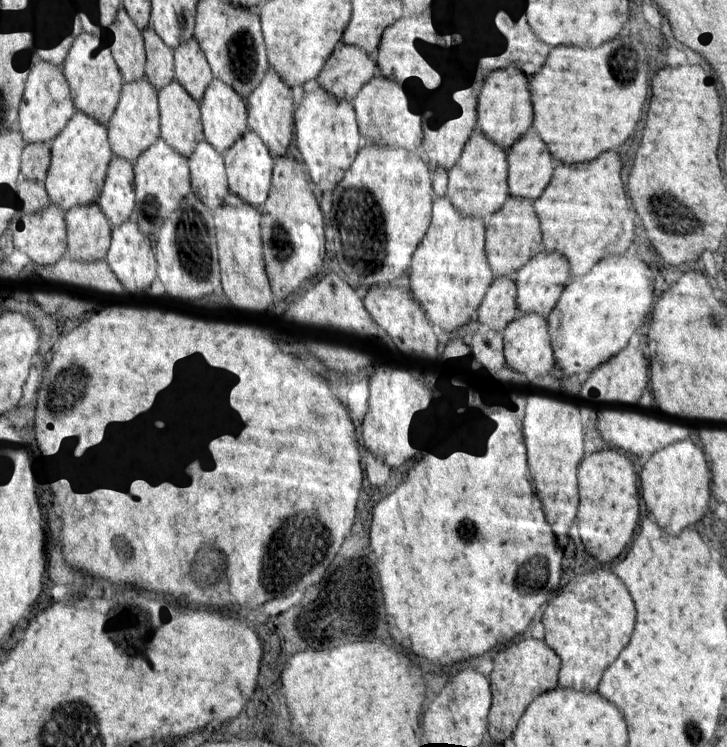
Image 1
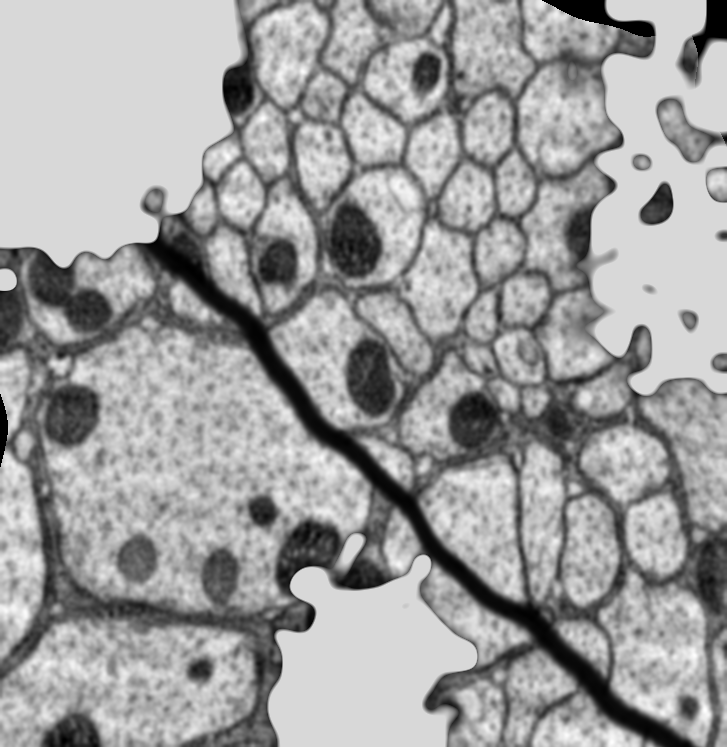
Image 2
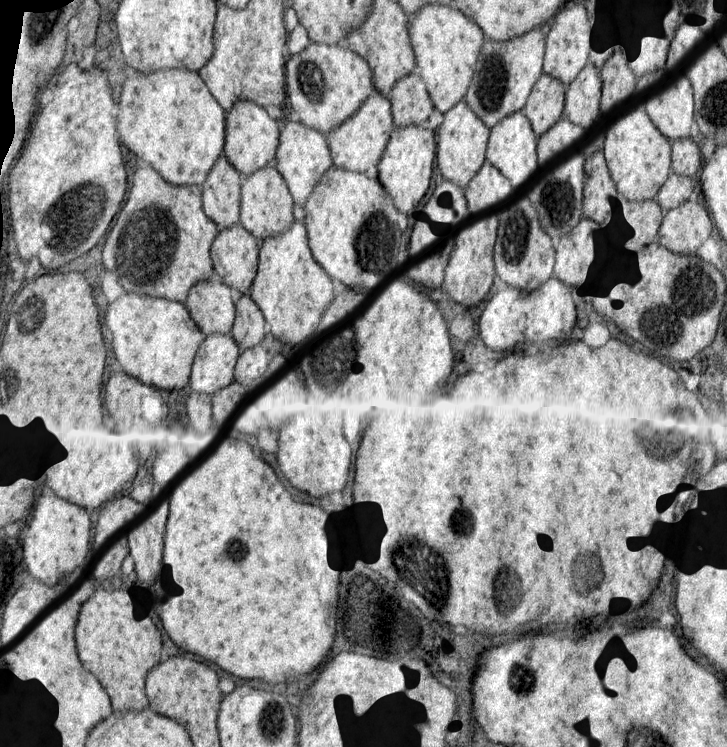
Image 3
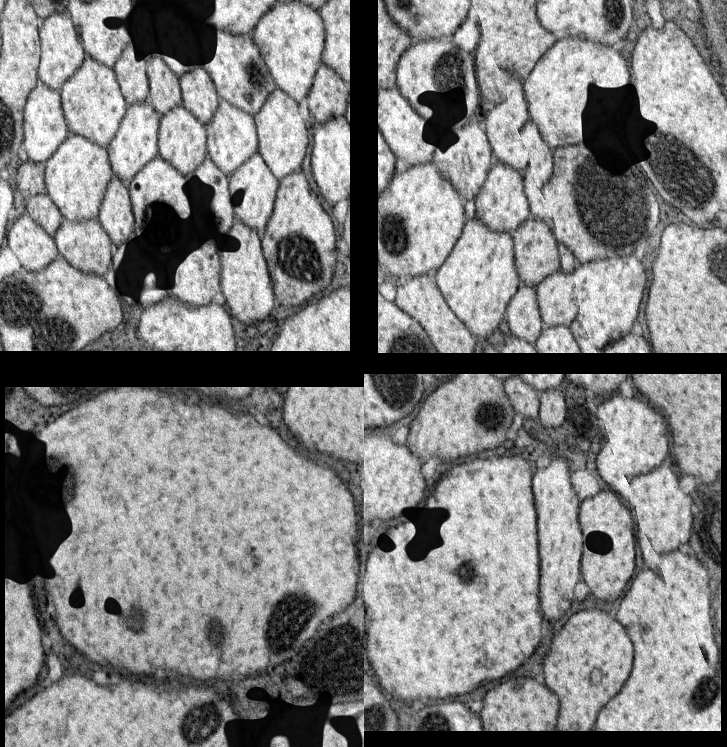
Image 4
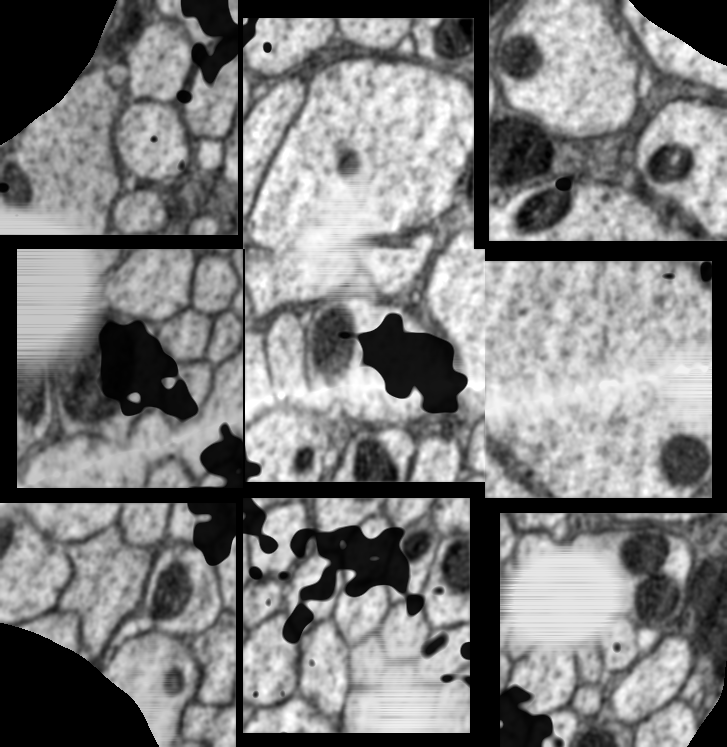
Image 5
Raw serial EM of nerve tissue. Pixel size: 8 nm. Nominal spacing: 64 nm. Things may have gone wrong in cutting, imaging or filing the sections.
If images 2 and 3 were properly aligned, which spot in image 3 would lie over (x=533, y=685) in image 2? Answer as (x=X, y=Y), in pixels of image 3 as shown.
(x=191, y=692)

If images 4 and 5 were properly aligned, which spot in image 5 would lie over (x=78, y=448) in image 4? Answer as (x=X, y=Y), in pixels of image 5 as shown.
(x=639, y=484)

